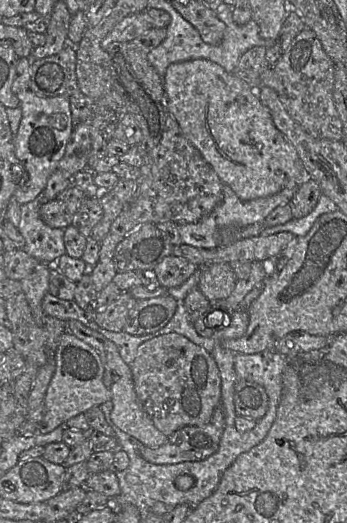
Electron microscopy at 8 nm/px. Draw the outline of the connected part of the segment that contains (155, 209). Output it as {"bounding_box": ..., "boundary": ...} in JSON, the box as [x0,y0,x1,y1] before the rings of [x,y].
{"bounding_box":[99,114,223,260],"boundary":[[[167,114],[165,130],[155,149],[151,173],[144,183],[144,192],[131,200],[110,226],[100,242],[99,260],[112,259],[116,246],[134,228],[143,223],[174,221],[192,223],[210,214],[223,199],[223,182],[184,137],[175,118]]]}

